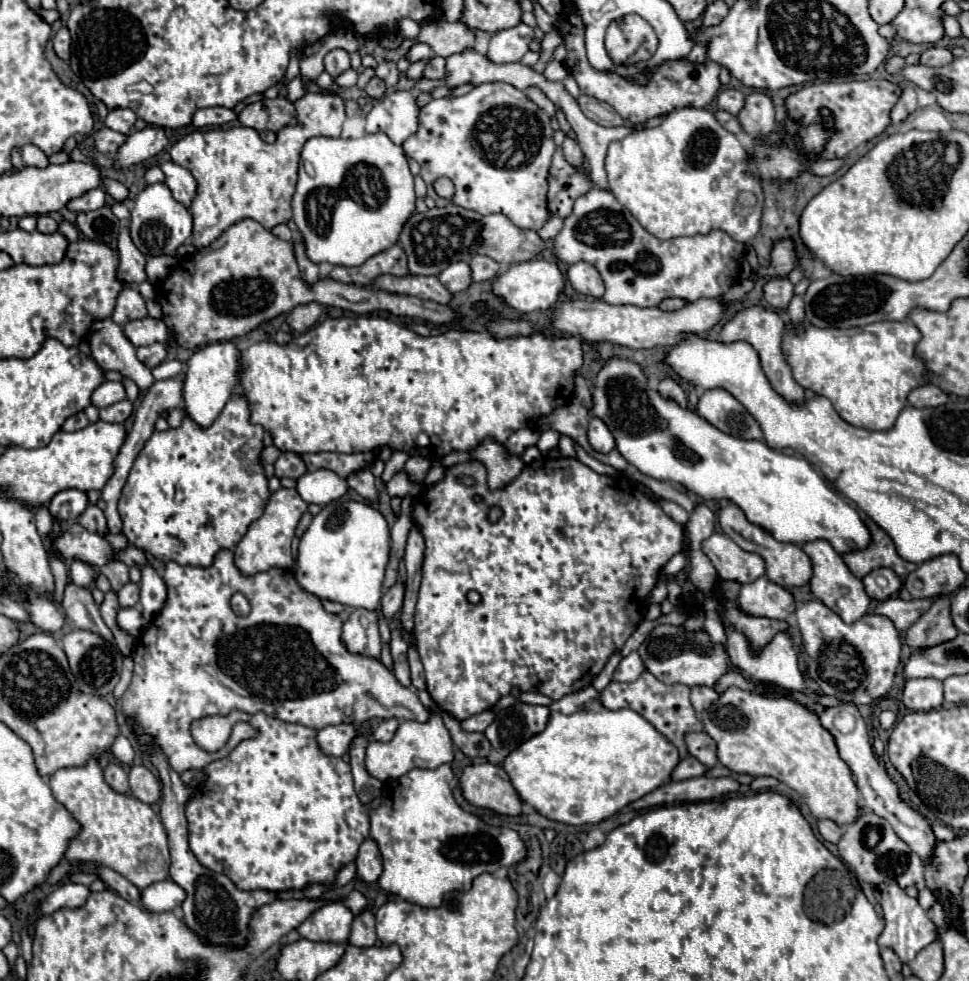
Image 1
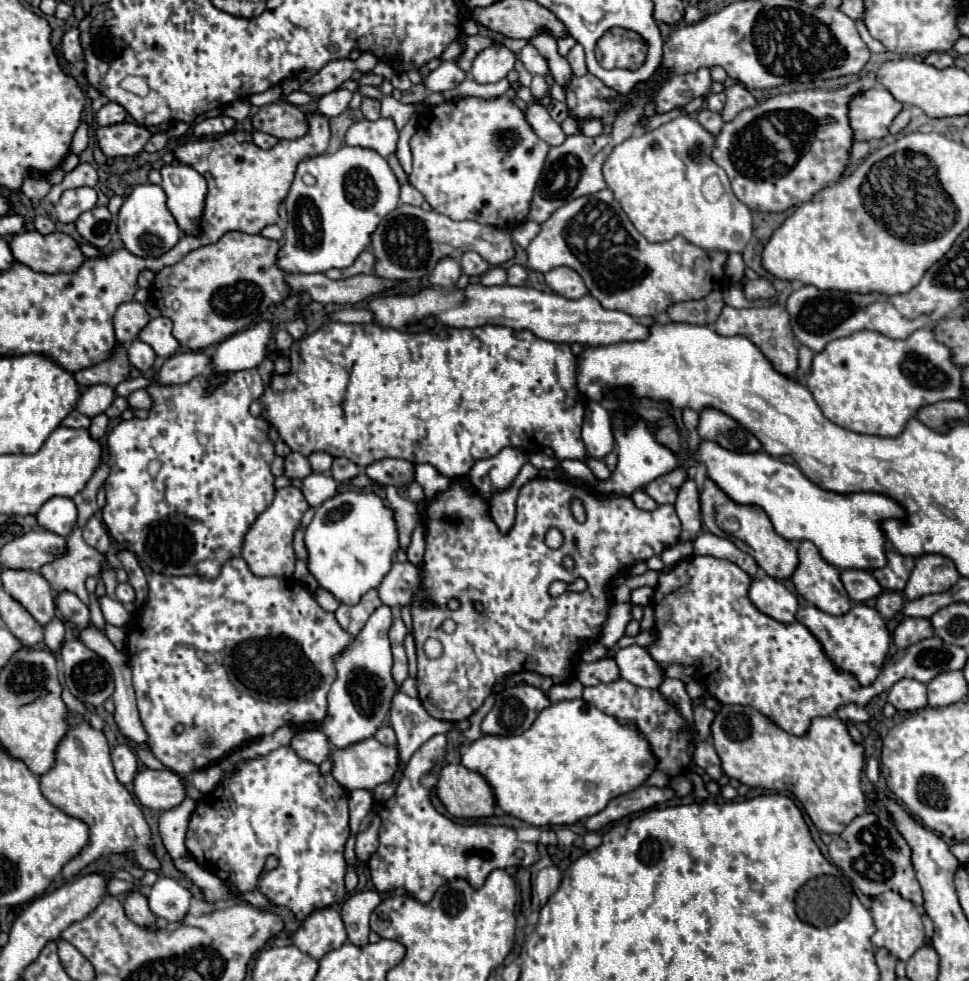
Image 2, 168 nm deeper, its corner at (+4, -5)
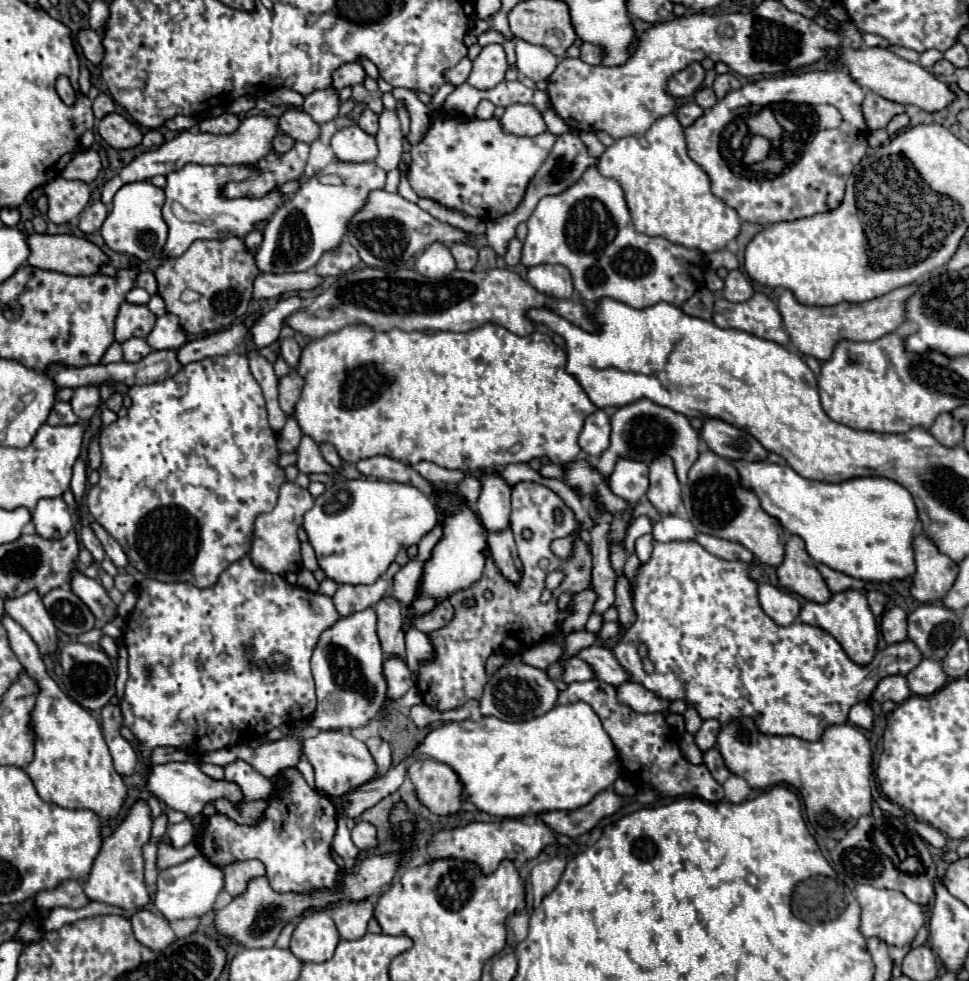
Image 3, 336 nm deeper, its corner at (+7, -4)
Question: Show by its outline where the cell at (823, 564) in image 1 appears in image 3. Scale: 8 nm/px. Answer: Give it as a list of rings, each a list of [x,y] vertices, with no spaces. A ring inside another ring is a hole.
[[[790,535],[784,547],[784,561],[776,567],[776,575],[782,587],[792,593],[802,595],[804,599],[822,603],[830,599],[830,591],[822,581],[818,569],[814,569],[814,561],[804,549],[804,541],[798,535]]]

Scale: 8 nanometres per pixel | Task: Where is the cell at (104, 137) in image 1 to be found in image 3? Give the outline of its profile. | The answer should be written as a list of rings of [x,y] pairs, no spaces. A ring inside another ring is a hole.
[[[110,113],[98,121],[98,133],[102,139],[114,149],[128,149],[142,141],[142,133],[138,125],[128,121],[118,113]]]

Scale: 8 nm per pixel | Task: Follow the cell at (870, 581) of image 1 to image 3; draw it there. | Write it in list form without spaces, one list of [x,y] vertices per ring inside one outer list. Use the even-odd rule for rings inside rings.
[[[816,565],[816,569],[820,571],[820,575],[824,577],[828,589],[832,593],[840,593],[842,589],[864,589],[864,583],[846,575],[846,573],[840,573],[840,571],[834,571],[830,569],[828,565]]]

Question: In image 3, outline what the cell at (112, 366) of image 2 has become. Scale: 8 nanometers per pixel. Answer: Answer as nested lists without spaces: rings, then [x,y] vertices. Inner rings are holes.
[[[114,341],[114,343],[106,349],[106,353],[102,355],[102,361],[106,361],[106,363],[110,363],[110,361],[122,361],[122,345],[120,345],[118,341]]]

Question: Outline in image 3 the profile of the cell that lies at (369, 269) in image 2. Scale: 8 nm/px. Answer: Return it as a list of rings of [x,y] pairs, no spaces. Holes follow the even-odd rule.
[[[342,241],[336,249],[326,251],[314,269],[318,275],[342,275],[358,265],[360,265],[358,251],[350,243]]]

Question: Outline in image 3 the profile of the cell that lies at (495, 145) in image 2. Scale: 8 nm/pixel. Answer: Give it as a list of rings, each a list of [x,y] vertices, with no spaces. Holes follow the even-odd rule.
[[[444,117],[434,119],[428,133],[412,147],[408,181],[418,197],[428,197],[440,205],[490,221],[512,213],[526,193],[526,185],[546,161],[556,135],[518,137],[502,131],[498,119]]]

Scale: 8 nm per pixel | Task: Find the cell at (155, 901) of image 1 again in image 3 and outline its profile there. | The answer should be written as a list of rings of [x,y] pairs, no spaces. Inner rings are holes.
[[[204,855],[188,859],[180,865],[162,869],[158,873],[158,889],[154,903],[158,911],[172,923],[178,919],[194,919],[214,909],[214,901],[218,893],[224,889],[224,873],[218,865],[210,863]]]

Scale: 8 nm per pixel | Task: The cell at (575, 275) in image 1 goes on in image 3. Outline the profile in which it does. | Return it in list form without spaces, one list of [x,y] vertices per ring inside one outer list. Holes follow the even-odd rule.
[[[536,265],[528,269],[528,283],[552,299],[568,299],[574,291],[570,271],[564,265]]]

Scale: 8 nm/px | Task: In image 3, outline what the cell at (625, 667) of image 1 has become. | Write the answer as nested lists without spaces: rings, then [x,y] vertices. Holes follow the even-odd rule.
[[[570,657],[562,665],[562,681],[564,683],[588,681],[592,677],[594,677],[594,673],[590,673],[590,667],[582,659],[578,659],[578,657]]]

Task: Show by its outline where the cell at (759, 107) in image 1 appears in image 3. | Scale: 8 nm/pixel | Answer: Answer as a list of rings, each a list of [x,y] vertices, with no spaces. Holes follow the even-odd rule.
[[[724,73],[724,75],[716,75],[716,79],[714,79],[714,85],[712,85],[712,89],[714,89],[714,93],[716,93],[716,97],[724,97],[730,89],[738,89],[740,87],[740,81],[732,75],[732,73]]]

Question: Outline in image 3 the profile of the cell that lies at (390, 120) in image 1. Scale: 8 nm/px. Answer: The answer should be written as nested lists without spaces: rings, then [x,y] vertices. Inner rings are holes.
[[[350,125],[346,129],[340,129],[332,141],[330,147],[334,151],[334,157],[338,161],[346,163],[364,163],[374,161],[378,155],[378,147],[372,135],[364,133],[358,125]]]

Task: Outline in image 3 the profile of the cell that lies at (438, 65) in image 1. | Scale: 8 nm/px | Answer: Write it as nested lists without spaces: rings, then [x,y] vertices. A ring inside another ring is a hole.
[[[464,57],[454,69],[448,69],[446,71],[446,79],[448,79],[448,83],[452,83],[452,85],[462,85],[466,79],[468,79],[468,75],[470,75],[470,69],[472,69],[472,61],[468,59],[468,57]]]

